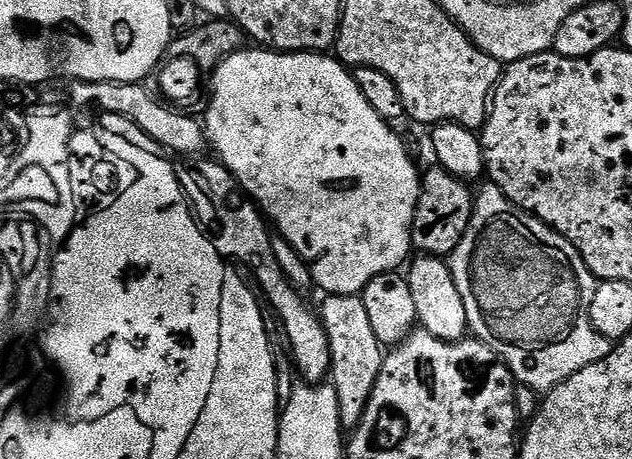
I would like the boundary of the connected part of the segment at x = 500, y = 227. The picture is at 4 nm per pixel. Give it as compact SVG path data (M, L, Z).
M485 185L481 192L479 190L476 192L473 216L467 225L467 233L463 233L463 241L459 241L459 245L453 251L451 270L455 289L459 289L459 297L463 297L463 309L467 309L469 331L493 350L498 359L502 359L507 364L509 372L513 374L514 380L522 388L530 387L533 391L548 393L563 381L567 381L567 377L579 373L579 369L587 369L587 365L595 365L595 361L603 361L603 357L607 357L607 353L611 353L614 349L614 340L604 339L589 320L591 297L599 281L589 272L581 254L573 248L571 241L567 241L552 227L548 227L542 219L537 219L533 215L528 215L526 211L519 210L498 187Z

